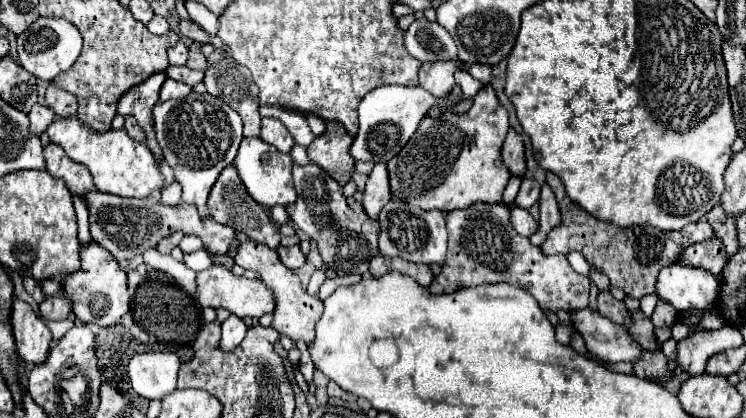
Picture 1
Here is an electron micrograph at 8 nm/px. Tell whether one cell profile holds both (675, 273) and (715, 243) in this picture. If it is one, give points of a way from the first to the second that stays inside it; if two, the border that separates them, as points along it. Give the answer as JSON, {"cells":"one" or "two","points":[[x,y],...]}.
{"cells":"two","points":[[678,261],[682,264],[690,263],[696,266],[701,266],[702,268],[708,269],[714,276],[719,277]]}

